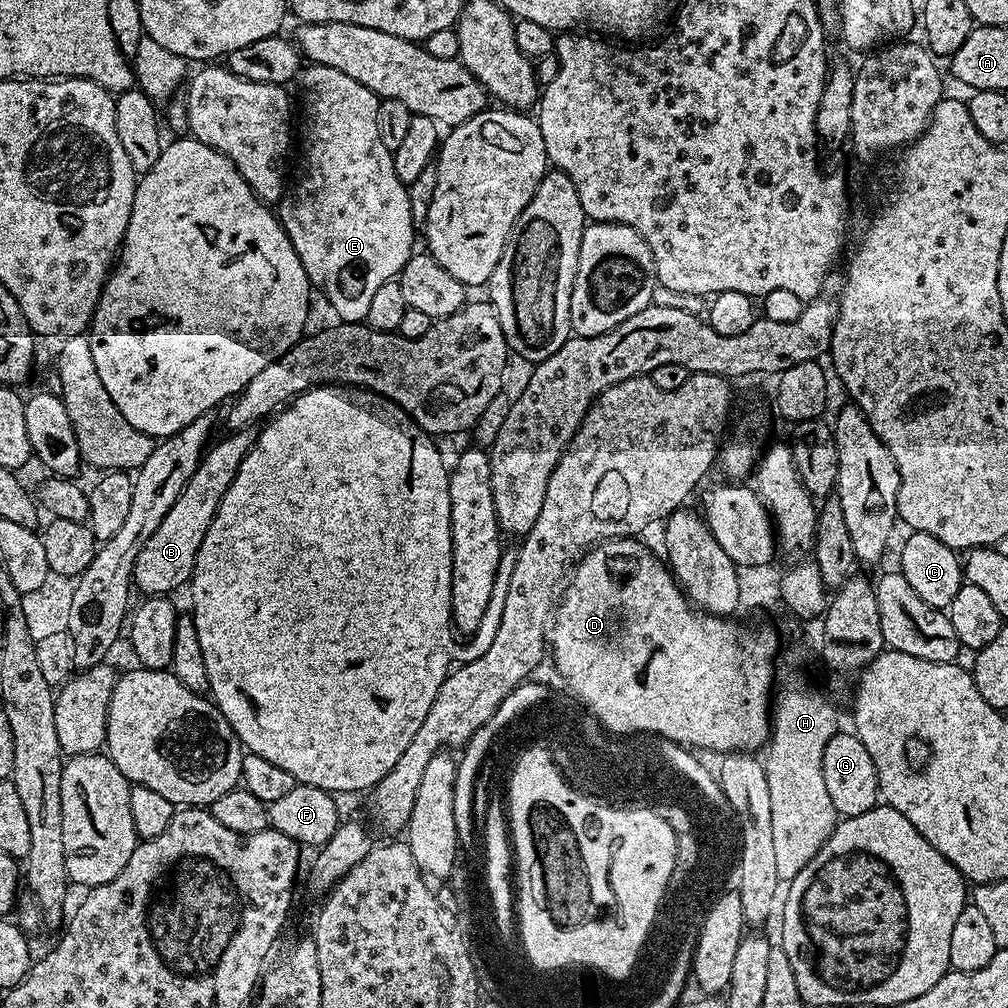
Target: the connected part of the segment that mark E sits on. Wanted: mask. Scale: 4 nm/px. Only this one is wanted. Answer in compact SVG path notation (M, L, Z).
M312 64L311 66L305 67L298 77L298 84L301 84L301 86L304 87L304 112L306 115L308 115L308 149L306 149L304 152L304 180L298 181L296 184L296 189L294 189L293 192L291 189L291 191L289 191L287 195L285 195L283 199L279 201L278 215L280 218L280 225L283 226L286 230L286 234L290 238L290 242L294 246L294 250L298 254L298 258L302 262L302 266L306 270L309 285L311 285L315 291L317 288L317 290L320 291L326 299L328 299L329 306L332 307L334 311L336 311L335 319L345 324L358 324L367 321L368 315L370 314L370 302L372 299L374 299L374 293L377 292L382 286L382 282L397 279L397 277L399 277L400 271L402 270L402 266L406 266L406 262L409 258L412 257L414 251L414 245L412 245L412 243L415 242L416 236L418 240L418 232L413 225L412 215L410 214L408 185L400 181L398 174L394 174L394 158L392 157L392 152L390 150L386 150L386 146L382 146L382 138L378 138L378 106L380 105L381 97L375 96L375 94L370 91L370 89L368 89L366 86L362 86L362 82L354 82L354 78L349 78L346 74L342 74L338 70L327 68L321 64Z

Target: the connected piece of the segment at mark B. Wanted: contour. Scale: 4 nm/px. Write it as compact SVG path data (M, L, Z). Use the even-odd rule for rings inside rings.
M251 427L229 431L225 440L217 439L205 451L200 465L194 470L194 474L190 474L190 482L186 482L178 502L174 502L174 506L170 506L166 513L166 518L162 518L162 526L158 526L158 530L154 530L150 538L146 538L146 546L138 550L132 582L137 589L144 591L145 597L168 596L175 588L180 588L183 584L185 587L191 581L196 572L196 559L202 538L206 538L206 530L210 530L218 506L226 490L230 490L230 482L234 482L246 454L257 438L257 433L252 431Z

